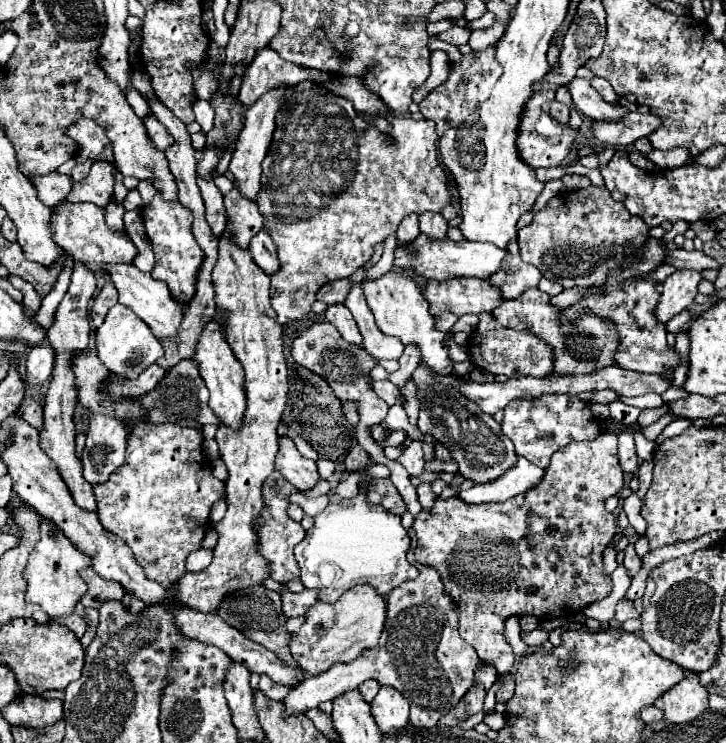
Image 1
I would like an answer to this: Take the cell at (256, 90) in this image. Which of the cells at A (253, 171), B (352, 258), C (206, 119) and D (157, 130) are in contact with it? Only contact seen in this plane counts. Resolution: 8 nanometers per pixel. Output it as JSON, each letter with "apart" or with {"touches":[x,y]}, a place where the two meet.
{"A":{"touches":[265,94]},"B":{"touches":[308,81]},"C":"apart","D":"apart"}

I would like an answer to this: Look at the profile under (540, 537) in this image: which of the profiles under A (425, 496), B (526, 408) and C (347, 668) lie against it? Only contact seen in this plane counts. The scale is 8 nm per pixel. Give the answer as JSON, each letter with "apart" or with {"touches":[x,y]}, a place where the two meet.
{"A":{"touches":[430,506]},"B":{"touches":[569,444]},"C":{"touches":[454,606]}}

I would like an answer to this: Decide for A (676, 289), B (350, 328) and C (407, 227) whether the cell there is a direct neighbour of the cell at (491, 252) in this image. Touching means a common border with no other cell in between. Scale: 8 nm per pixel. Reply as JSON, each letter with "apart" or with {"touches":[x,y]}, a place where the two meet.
{"A":"apart","B":"apart","C":{"touches":[410,241]}}

